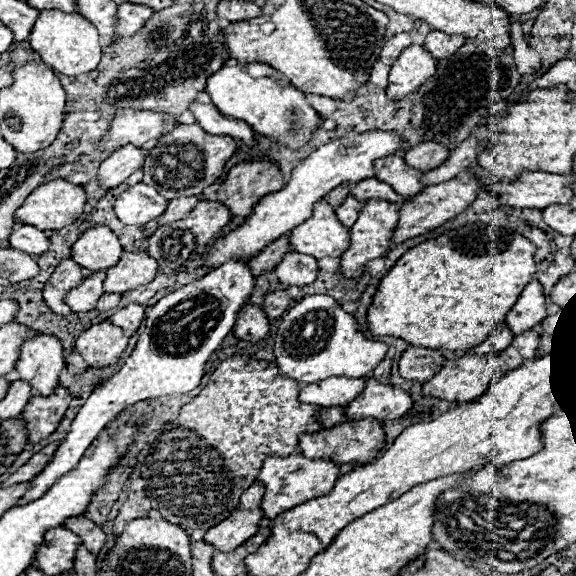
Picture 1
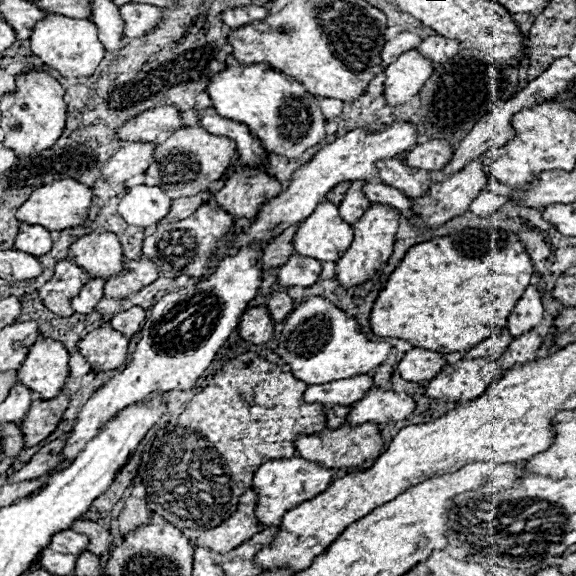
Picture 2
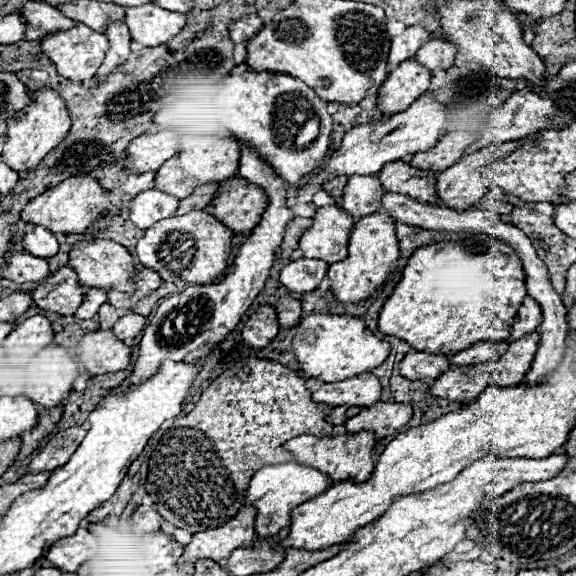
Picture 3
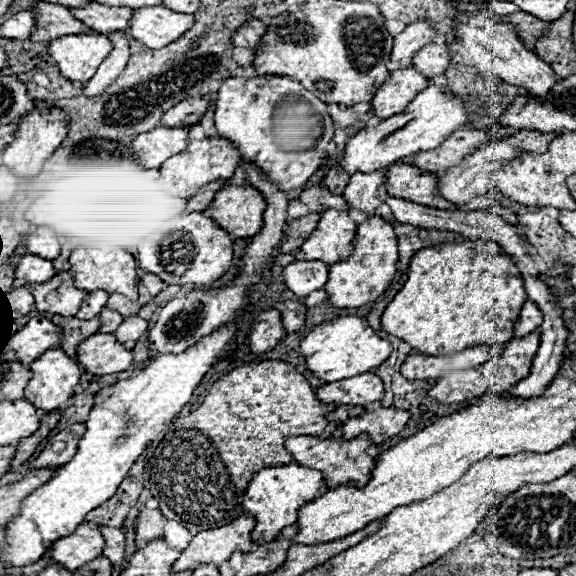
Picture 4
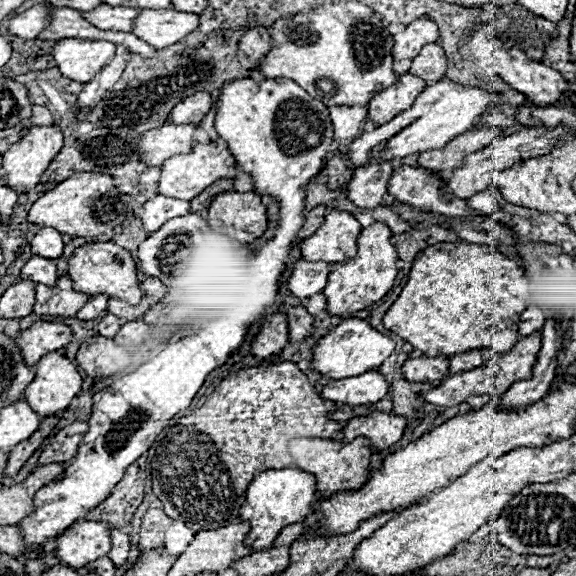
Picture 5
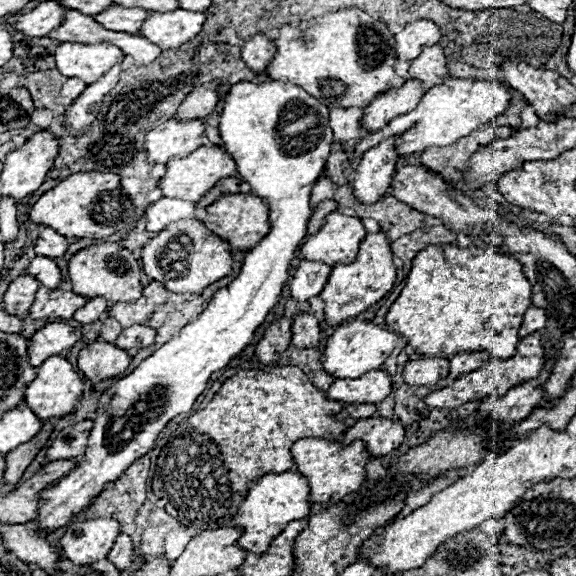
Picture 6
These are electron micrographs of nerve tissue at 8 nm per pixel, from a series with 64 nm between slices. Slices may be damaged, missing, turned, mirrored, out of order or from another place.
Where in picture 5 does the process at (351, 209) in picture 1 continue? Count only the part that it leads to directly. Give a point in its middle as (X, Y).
(367, 190)

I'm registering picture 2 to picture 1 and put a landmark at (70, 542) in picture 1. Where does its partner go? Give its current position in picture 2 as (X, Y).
(70, 542)

